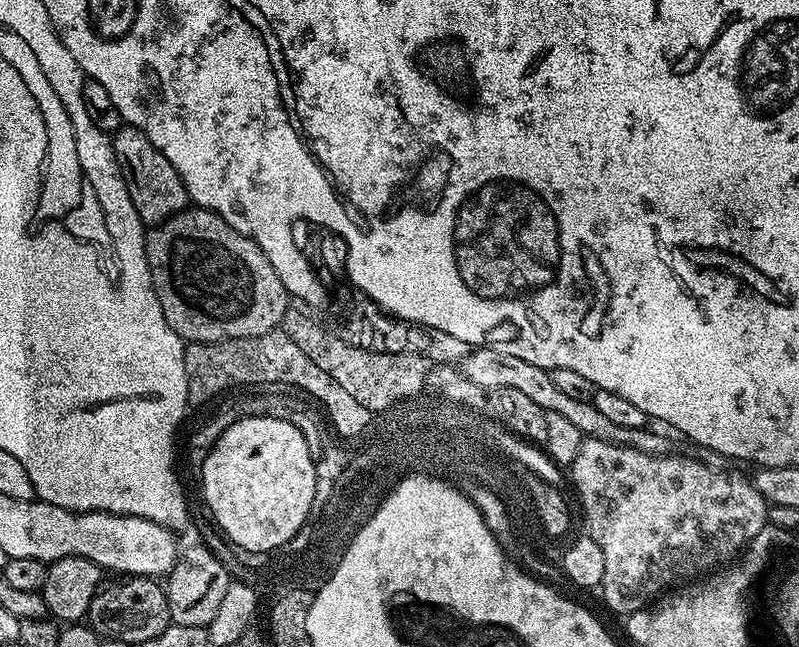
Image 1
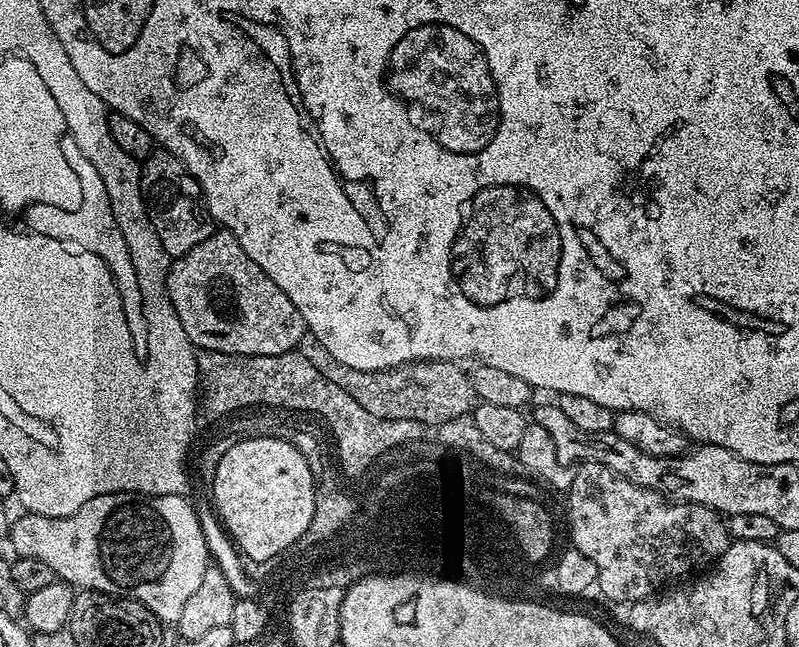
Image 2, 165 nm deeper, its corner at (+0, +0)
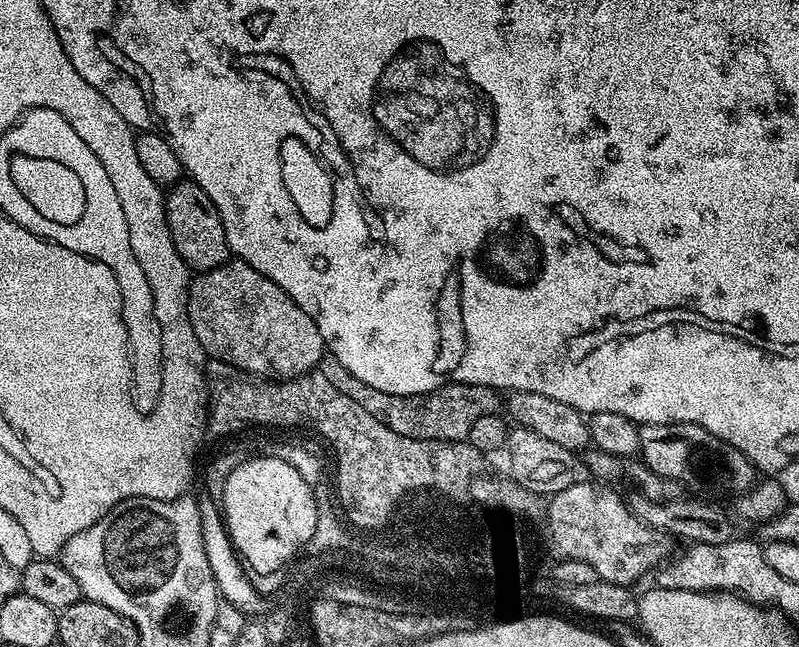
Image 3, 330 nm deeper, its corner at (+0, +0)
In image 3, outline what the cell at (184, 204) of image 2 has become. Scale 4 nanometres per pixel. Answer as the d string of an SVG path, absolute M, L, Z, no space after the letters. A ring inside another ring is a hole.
M181 182L173 184L167 189L164 197L164 221L168 224L170 238L178 250L178 254L193 273L209 272L211 268L217 268L220 264L224 264L229 260L230 249L226 238L226 230L222 226L222 218L214 206L214 202L210 202L207 194L196 184Z

